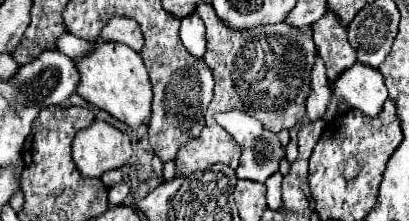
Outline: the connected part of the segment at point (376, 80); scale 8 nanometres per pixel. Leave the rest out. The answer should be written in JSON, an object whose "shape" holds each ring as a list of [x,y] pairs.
{"shape":[[[355,64],[349,70],[339,74],[339,78],[331,84],[331,100],[327,104],[327,112],[323,120],[333,120],[337,114],[337,104],[345,102],[351,108],[365,112],[367,116],[377,116],[387,100],[387,88],[383,84],[383,76],[379,70]]]}

